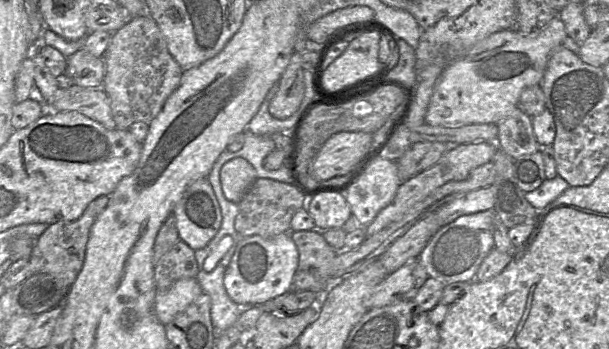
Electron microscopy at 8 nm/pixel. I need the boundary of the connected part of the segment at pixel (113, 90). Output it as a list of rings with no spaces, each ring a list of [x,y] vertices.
[[[150,16],[134,17],[112,34],[104,53],[103,90],[110,99],[116,128],[128,130],[133,123],[151,121],[178,88],[182,68],[169,53],[166,41]]]

